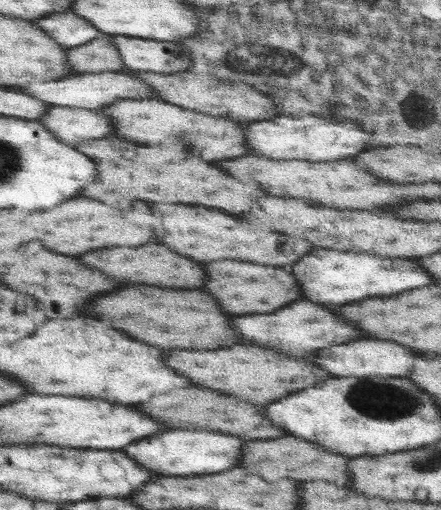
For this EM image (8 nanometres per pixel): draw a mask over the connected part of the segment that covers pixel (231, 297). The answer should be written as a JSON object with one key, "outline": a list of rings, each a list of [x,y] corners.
{"outline":[[[216,261],[206,263],[210,281],[204,285],[206,291],[214,293],[222,301],[222,309],[234,316],[276,312],[302,298],[301,282],[288,269],[281,266],[256,265],[246,261]]]}

